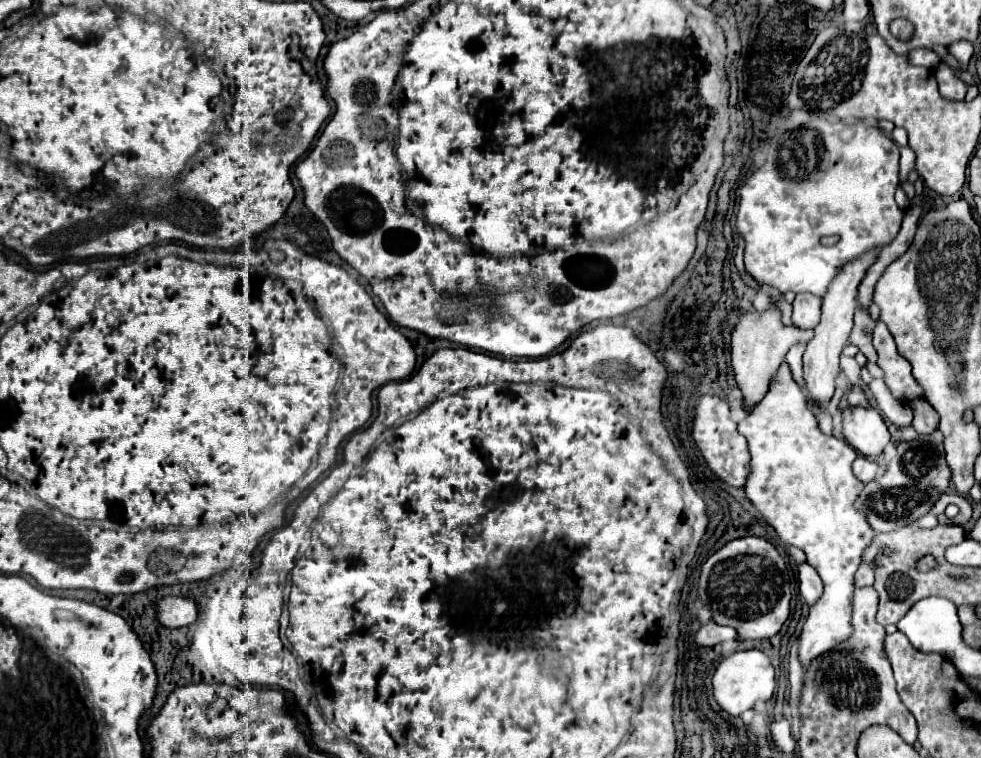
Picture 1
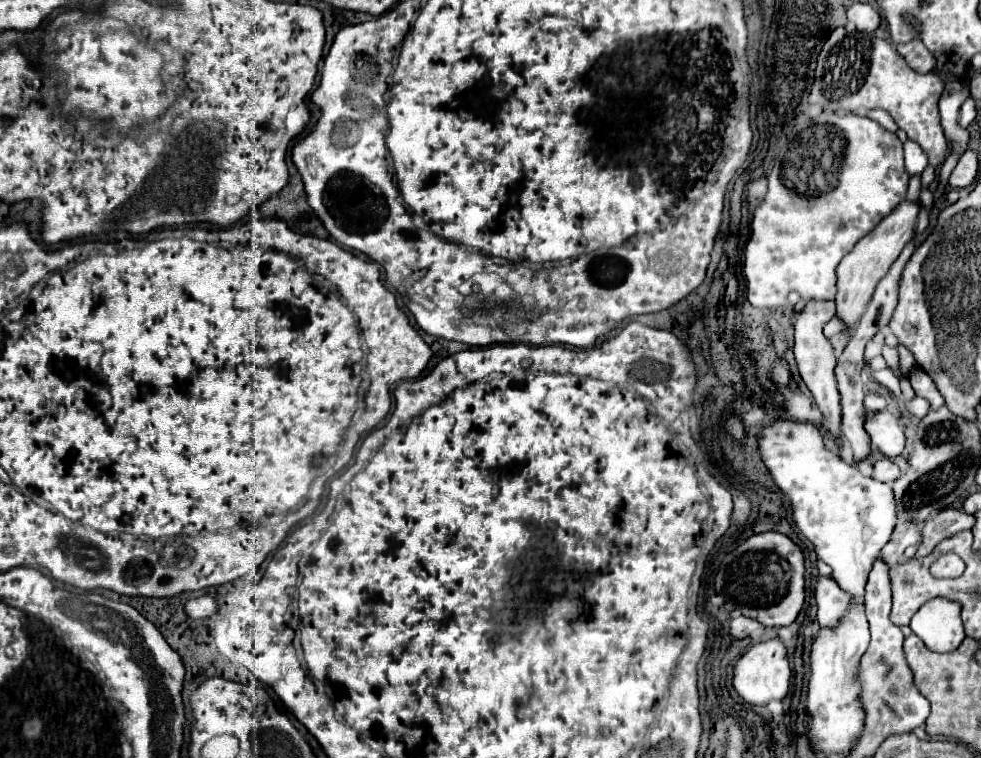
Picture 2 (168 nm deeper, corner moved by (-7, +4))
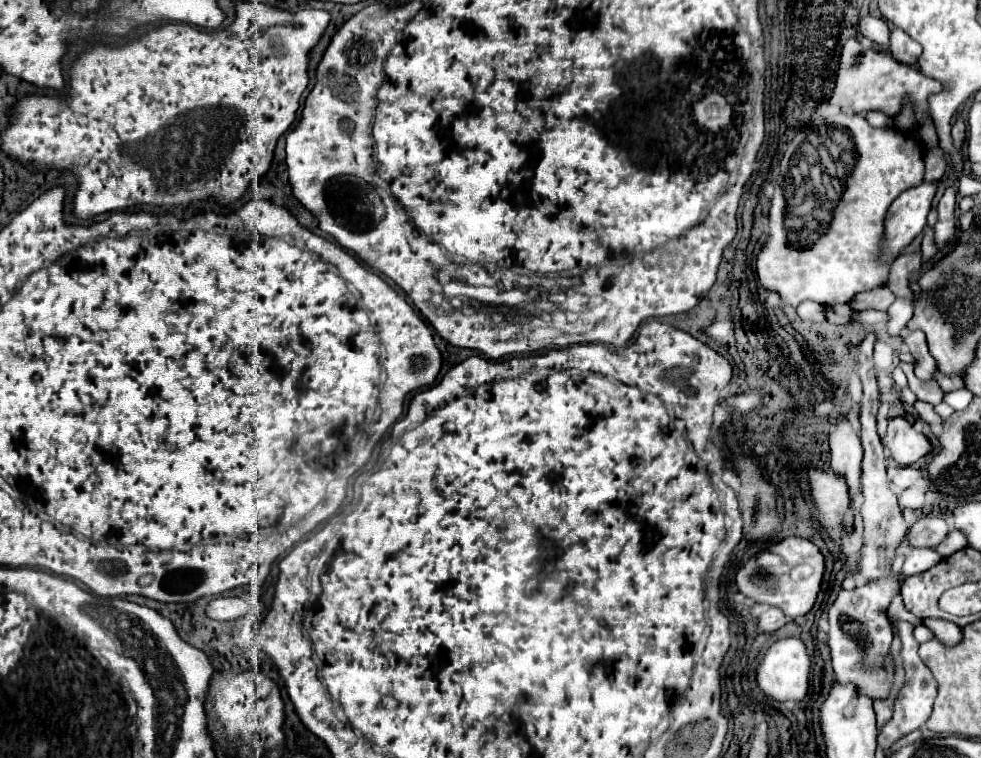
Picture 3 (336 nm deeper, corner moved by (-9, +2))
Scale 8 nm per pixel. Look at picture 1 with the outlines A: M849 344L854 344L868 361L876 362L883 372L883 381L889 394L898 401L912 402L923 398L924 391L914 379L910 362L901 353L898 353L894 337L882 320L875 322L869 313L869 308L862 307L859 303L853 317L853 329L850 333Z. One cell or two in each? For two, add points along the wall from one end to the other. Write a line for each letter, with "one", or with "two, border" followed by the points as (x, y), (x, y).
A: two, border (876, 322), (872, 329), (871, 339), (872, 346), (875, 349), (876, 361)

